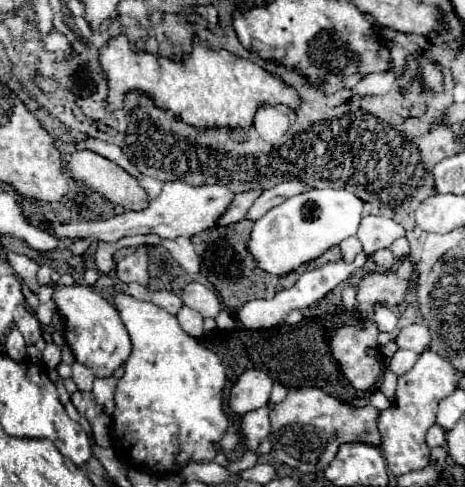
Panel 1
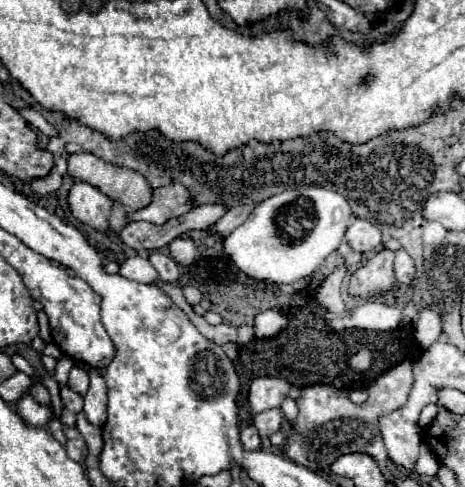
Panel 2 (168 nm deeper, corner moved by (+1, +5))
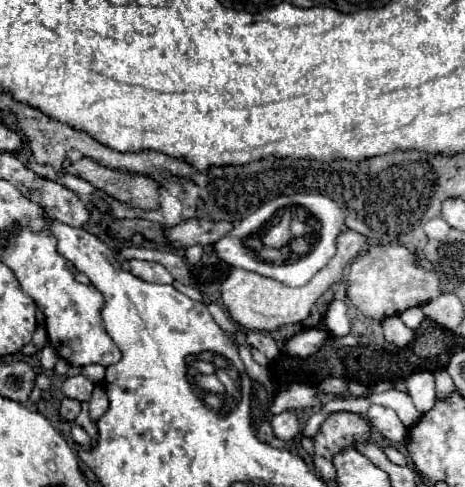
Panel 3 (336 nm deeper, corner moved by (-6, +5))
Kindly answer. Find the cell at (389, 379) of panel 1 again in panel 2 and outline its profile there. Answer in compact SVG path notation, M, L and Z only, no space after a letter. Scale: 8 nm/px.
M400 363L375 380L369 386L371 389L366 403L362 405L354 405L348 397L340 395L340 391L330 385L314 385L302 389L298 397L298 409L300 409L298 417L294 425L288 427L288 435L286 435L288 459L312 471L318 471L318 469L328 469L340 455L368 453L378 461L382 469L386 469L388 453L380 437L378 421L382 415L396 411L408 399L408 391L412 387L410 363Z

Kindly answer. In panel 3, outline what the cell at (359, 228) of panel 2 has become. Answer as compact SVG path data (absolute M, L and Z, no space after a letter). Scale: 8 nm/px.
M345 229L337 237L337 253L335 253L335 257L307 285L297 287L297 289L289 289L287 285L283 285L283 283L275 281L275 279L263 277L259 273L253 273L253 271L231 269L229 275L227 275L227 279L221 283L221 299L223 299L223 305L229 309L229 315L239 325L243 325L249 331L277 331L283 325L301 323L301 321L305 321L309 317L311 307L315 305L315 301L331 285L343 281L341 271L345 269L345 265L349 265L359 255L359 251L365 247L365 241L367 241L367 237L363 237L359 233L351 233L351 231Z

